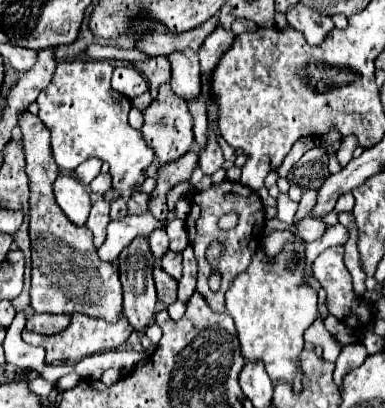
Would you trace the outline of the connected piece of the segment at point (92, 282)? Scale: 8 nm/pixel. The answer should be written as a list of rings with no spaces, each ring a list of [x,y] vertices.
[[[28,110],[20,114],[18,126],[24,136],[24,154],[26,154],[26,174],[30,178],[30,240],[32,240],[32,308],[36,312],[50,314],[86,314],[90,318],[104,318],[106,322],[118,322],[122,316],[122,284],[118,278],[118,270],[112,262],[104,262],[98,256],[98,248],[94,246],[92,234],[86,226],[74,226],[60,210],[54,198],[54,178],[60,176],[58,166],[52,156],[50,146],[50,130],[48,126]]]

